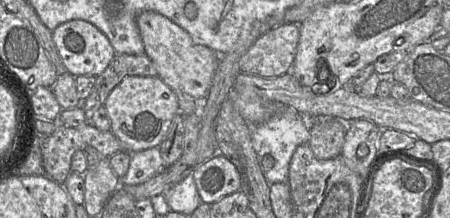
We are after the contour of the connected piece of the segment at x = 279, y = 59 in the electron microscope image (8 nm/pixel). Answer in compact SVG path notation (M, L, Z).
M282 24L260 36L242 55L242 73L277 77L290 72L300 36L297 24Z

